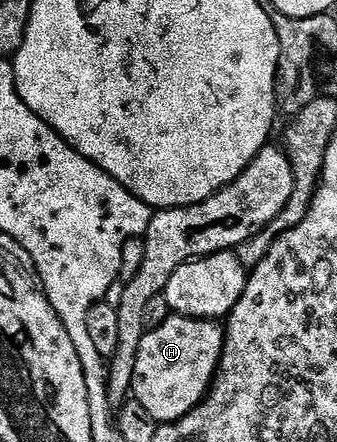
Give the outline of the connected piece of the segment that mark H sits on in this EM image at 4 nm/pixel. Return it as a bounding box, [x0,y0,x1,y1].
[131,315,224,424]

